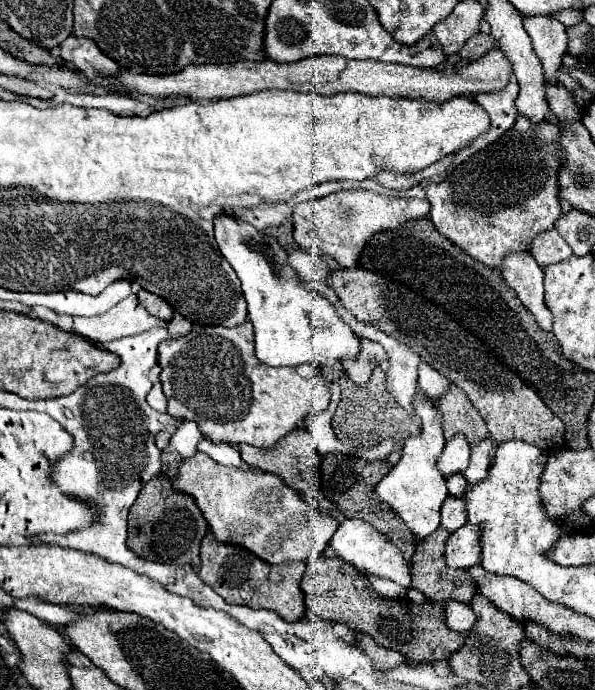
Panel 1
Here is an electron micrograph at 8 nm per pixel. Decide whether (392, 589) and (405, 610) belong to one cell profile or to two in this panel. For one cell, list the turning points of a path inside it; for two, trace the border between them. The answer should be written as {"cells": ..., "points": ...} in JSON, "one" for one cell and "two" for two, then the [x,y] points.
{"cells":"two","points":[[372,586],[380,596],[383,596],[387,599],[396,600]]}

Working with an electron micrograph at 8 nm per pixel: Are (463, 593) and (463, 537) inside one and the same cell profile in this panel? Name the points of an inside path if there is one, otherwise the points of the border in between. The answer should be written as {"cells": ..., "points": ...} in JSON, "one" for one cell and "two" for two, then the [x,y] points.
{"cells":"two","points":[[450,534],[450,537],[446,540],[443,559],[451,569],[466,569],[467,571]]}

